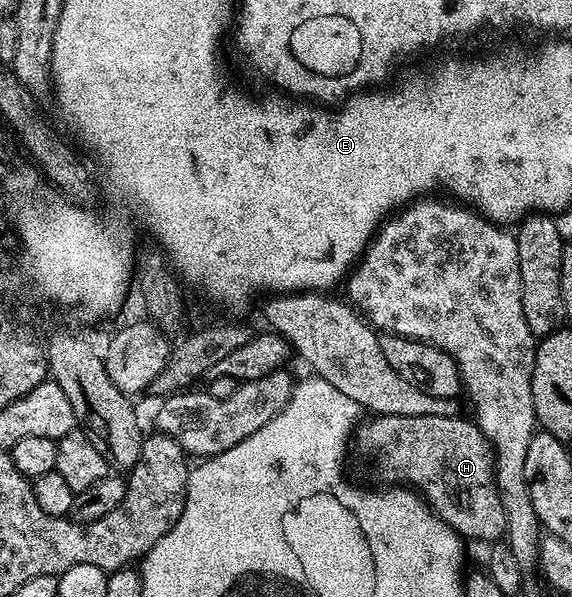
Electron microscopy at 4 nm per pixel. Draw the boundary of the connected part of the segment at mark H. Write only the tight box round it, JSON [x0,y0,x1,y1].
[354,414,507,543]

